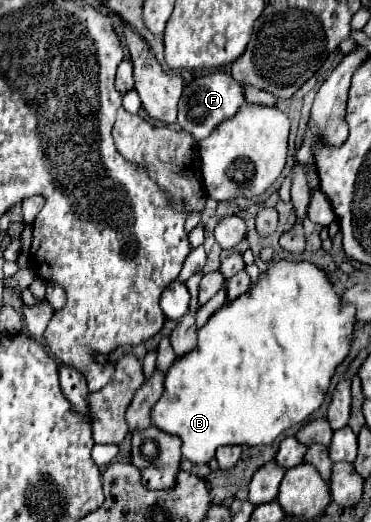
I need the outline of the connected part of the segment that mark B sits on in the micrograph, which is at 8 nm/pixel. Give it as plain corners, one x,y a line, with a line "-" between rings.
279,261
273,263
265,273
261,273
259,281
251,285
251,289
241,295
239,299
225,303
219,311
211,315
211,319
199,329
199,345
197,351
189,351
187,355
181,355
173,361
171,369
165,375
165,391
163,397
155,403
151,411
151,423
169,435
177,435
181,439
181,455
183,459
189,459
193,465
197,463
209,463
215,457
217,447
223,445
271,445
283,431
303,423
315,409
321,407
325,393
329,389
329,381
335,373
335,367
347,357
349,353
349,343
353,337
353,327
355,327
355,309
353,307
339,307
339,297
333,291
333,285
325,277
321,269
307,261

